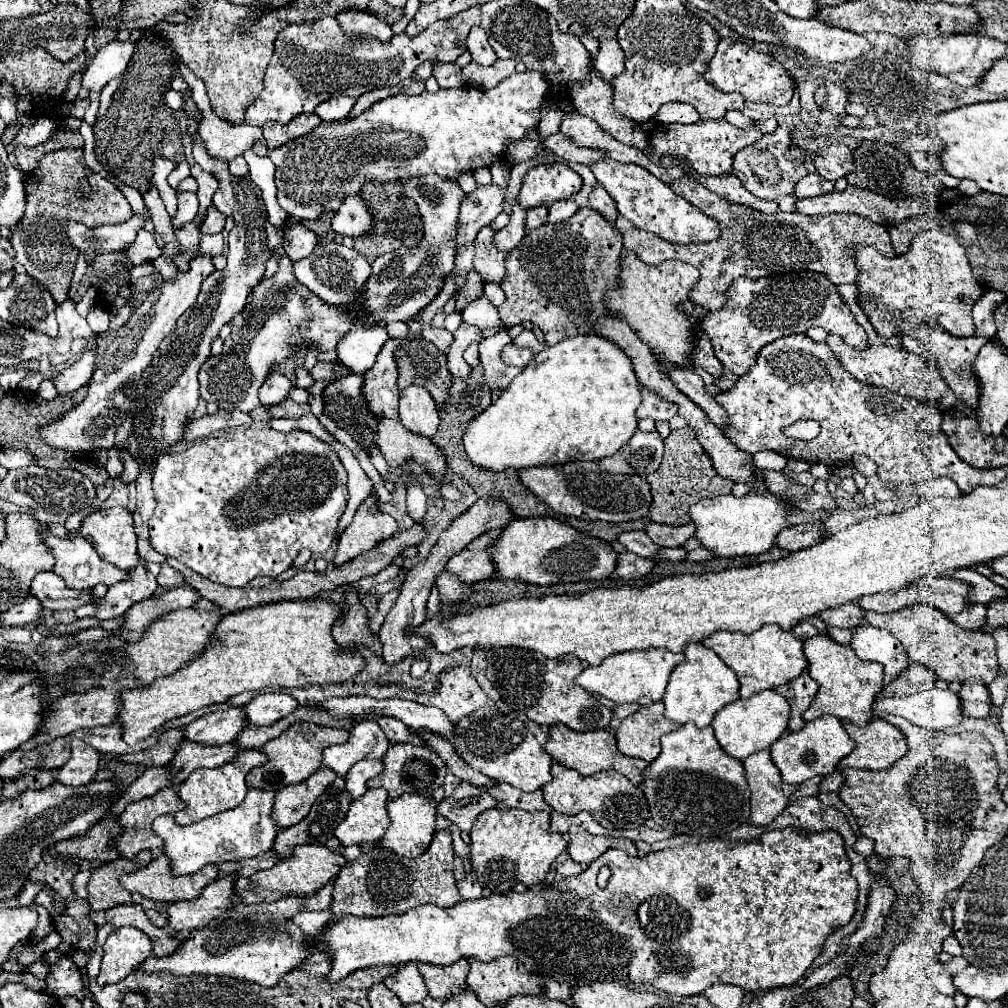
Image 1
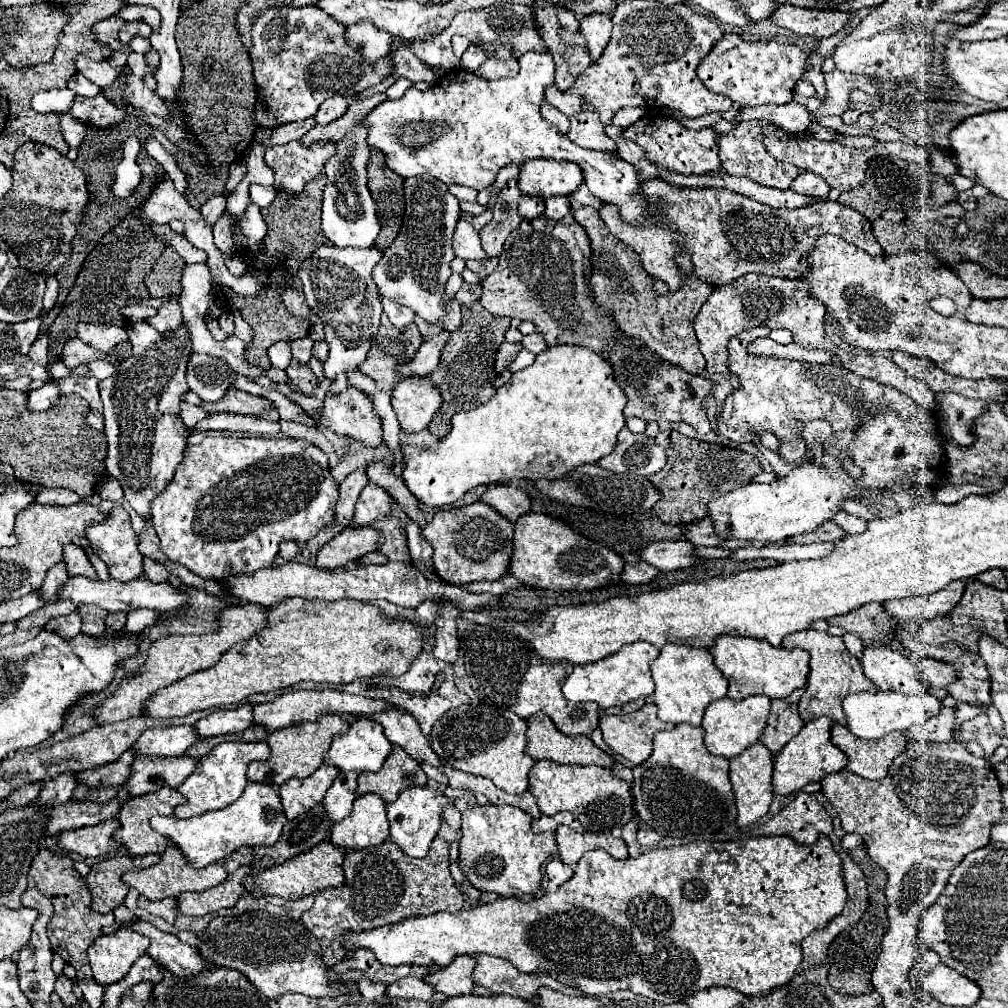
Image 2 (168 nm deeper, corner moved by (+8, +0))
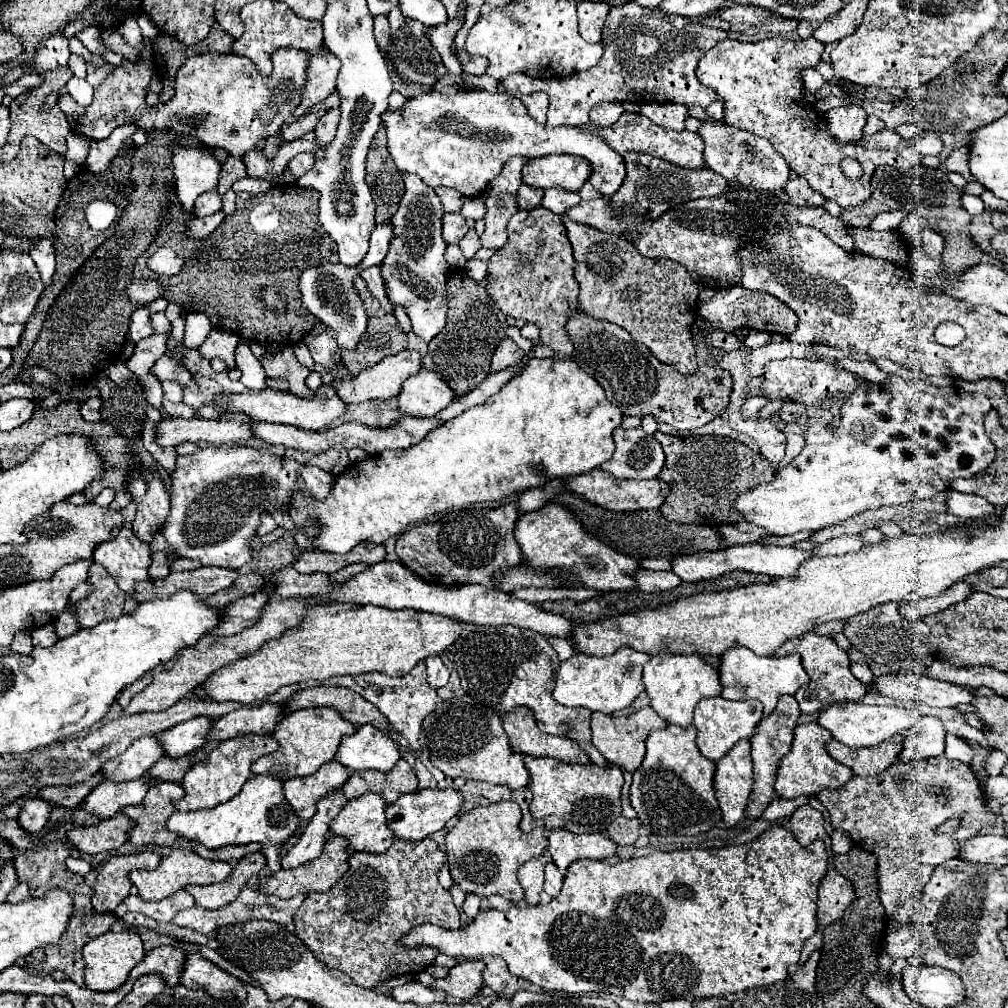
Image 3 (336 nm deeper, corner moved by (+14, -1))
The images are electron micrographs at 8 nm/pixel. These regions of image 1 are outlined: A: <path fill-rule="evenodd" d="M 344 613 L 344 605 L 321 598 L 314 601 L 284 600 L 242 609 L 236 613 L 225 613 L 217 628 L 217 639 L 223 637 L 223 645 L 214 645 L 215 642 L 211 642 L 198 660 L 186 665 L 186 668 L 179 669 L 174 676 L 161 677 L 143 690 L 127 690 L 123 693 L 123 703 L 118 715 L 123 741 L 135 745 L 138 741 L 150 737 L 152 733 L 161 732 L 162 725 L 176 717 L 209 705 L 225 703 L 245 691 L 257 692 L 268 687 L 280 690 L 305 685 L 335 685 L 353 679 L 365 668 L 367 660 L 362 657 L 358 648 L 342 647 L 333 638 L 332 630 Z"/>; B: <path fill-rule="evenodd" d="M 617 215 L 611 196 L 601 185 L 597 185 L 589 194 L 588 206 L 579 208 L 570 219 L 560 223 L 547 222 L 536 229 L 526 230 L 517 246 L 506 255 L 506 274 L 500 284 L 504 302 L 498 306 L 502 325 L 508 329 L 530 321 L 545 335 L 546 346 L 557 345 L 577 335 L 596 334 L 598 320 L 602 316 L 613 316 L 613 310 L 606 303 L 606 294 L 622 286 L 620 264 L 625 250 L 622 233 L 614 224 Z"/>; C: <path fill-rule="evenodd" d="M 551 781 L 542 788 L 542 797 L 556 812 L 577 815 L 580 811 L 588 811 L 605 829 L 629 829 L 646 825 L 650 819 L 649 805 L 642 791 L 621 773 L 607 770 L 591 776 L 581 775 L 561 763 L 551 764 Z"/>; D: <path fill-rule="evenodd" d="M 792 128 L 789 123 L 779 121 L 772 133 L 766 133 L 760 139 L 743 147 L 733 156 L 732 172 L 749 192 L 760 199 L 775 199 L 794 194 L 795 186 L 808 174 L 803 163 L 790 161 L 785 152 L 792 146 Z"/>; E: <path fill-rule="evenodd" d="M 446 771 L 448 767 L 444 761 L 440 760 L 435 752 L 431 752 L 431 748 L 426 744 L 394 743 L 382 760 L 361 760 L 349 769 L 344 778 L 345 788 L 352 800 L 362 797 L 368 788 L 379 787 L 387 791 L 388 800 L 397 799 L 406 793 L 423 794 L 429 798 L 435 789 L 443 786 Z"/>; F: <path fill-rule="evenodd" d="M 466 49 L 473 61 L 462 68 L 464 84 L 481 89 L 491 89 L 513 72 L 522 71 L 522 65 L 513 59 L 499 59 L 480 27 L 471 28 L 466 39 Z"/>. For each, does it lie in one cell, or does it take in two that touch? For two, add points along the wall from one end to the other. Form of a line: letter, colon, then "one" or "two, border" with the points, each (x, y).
A: one
B: two, border (588, 206), (601, 215), (613, 224)
C: one
D: one
E: two, border (382, 760), (382, 769), (366, 783), (368, 787)
F: two, border (498, 58), (488, 65), (473, 61)

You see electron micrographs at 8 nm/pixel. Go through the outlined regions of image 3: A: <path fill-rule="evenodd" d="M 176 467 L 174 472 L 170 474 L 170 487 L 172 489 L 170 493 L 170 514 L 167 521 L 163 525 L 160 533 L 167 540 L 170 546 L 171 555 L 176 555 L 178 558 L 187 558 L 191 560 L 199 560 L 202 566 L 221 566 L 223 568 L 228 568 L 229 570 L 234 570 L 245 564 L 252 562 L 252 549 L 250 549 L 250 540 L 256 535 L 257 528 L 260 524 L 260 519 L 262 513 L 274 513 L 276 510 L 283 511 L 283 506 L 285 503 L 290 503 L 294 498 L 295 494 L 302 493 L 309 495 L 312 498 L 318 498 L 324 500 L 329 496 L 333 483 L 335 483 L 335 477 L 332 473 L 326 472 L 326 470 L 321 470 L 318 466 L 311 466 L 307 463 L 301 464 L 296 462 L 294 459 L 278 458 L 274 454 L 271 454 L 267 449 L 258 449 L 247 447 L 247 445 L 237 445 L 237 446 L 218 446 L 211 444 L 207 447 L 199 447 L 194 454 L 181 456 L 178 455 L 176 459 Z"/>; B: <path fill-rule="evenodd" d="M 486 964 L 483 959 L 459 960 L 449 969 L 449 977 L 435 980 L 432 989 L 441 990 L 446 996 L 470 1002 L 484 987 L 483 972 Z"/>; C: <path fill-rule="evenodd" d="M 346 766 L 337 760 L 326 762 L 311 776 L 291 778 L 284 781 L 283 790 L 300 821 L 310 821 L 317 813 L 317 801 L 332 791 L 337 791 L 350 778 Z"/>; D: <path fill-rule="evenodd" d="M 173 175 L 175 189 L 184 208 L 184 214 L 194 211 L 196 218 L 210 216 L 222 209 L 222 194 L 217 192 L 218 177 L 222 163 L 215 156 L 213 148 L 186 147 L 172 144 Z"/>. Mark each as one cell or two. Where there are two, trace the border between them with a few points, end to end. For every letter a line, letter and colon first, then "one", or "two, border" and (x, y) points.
A: one
B: one
C: one
D: two, border (215, 189), (203, 191), (193, 202), (194, 210)

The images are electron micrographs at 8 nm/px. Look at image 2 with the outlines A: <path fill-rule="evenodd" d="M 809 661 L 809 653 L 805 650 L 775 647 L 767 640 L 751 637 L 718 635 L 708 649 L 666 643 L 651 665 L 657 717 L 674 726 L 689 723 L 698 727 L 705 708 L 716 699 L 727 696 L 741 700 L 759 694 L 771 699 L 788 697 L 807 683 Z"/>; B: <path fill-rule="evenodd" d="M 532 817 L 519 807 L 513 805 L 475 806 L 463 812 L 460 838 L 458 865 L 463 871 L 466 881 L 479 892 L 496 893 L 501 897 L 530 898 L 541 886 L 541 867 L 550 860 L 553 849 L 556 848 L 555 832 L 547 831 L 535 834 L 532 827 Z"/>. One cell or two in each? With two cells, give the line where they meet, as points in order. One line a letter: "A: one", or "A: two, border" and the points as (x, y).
A: two, border (707, 650), (713, 657), (715, 667), (728, 682), (726, 695)
B: one

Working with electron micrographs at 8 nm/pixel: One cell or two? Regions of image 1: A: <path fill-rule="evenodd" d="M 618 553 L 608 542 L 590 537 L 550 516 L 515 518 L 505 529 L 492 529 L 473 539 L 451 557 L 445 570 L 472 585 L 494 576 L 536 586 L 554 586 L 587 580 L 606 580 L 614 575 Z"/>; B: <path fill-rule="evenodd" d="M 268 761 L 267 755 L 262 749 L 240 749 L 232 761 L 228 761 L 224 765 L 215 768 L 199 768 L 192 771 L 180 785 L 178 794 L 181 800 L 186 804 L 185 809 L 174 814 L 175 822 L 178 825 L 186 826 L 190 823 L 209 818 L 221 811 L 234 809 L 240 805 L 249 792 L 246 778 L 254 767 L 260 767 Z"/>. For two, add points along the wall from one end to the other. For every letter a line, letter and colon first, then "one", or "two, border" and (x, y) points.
A: two, border (502, 530), (498, 538), (487, 550), (493, 561), (496, 575)
B: one

